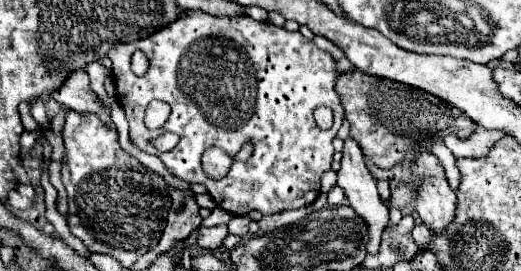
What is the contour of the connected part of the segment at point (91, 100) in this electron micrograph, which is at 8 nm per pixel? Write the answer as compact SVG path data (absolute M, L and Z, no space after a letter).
M75 69L65 79L65 83L51 93L51 97L57 103L61 103L67 109L71 109L71 111L77 111L77 113L95 113L95 115L99 115L99 119L103 123L111 123L111 115L109 115L111 109L91 91L89 77L87 77L85 71Z

